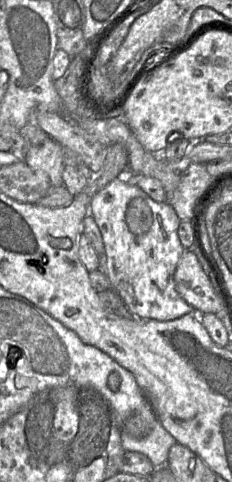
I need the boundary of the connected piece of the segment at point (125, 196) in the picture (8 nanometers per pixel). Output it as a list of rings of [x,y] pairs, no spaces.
[[[116,178],[94,195],[90,213],[101,233],[106,275],[134,316],[171,321],[195,311],[177,292],[174,274],[185,252],[178,237],[181,222],[167,202],[157,202],[139,187]]]

